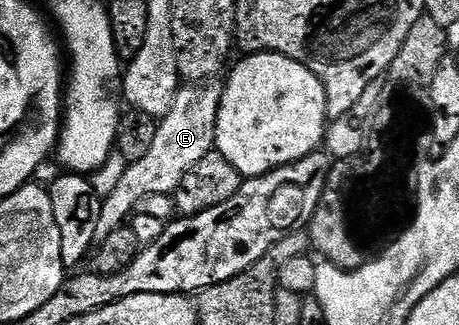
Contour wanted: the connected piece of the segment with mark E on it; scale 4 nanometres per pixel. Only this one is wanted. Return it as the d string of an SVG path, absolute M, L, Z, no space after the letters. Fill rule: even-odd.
M218 82L181 85L175 101L172 102L172 108L158 124L158 133L154 143L149 147L148 154L140 162L127 164L124 178L120 178L116 190L112 190L112 194L103 199L99 237L105 238L112 230L123 227L135 215L139 202L145 196L174 193L180 186L180 178L184 178L184 174L188 174L188 170L192 170L192 166L196 166L200 158L215 151L214 135L222 101L222 89L223 85Z

